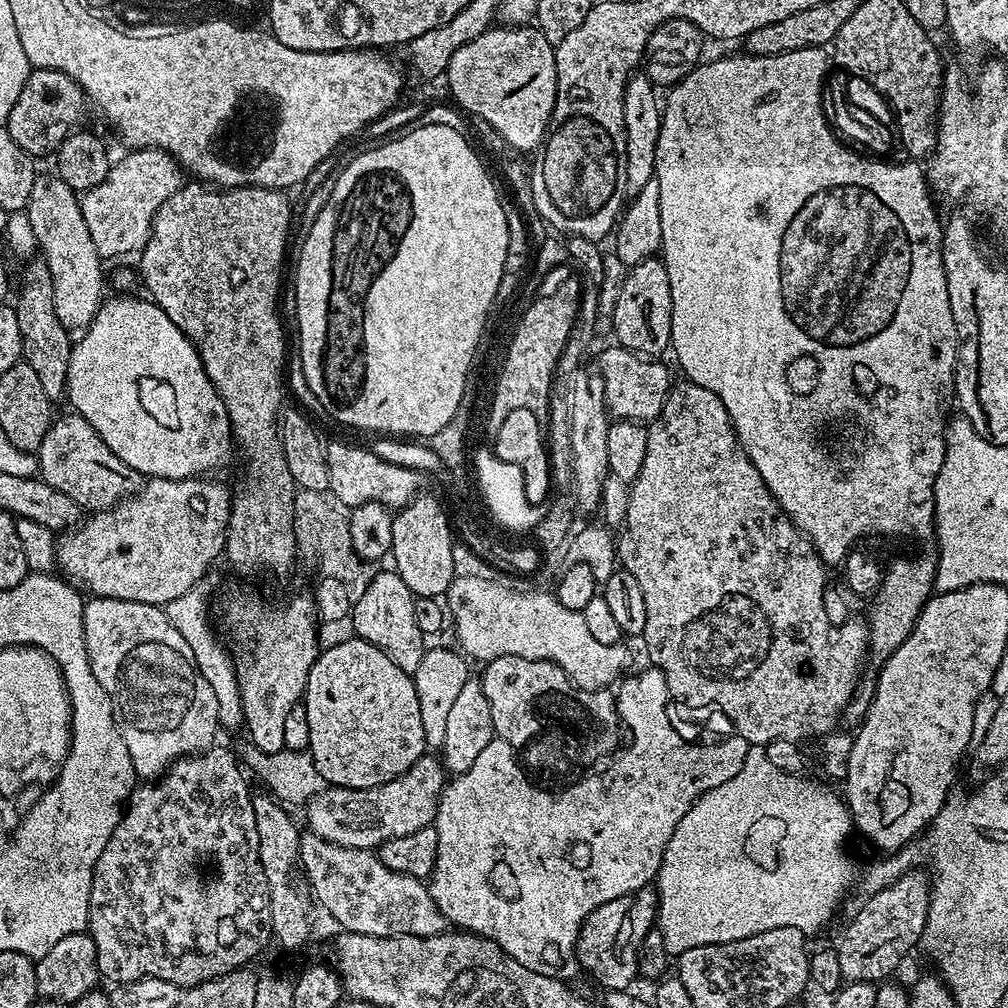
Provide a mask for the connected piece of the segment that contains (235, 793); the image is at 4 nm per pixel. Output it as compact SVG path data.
M213 746L197 755L183 756L155 782L144 782L133 788L124 814L114 834L110 834L110 842L106 842L106 850L102 850L96 865L92 868L86 931L98 950L98 970L101 977L105 981L110 980L113 985L134 982L136 979L145 979L149 976L165 979L166 982L179 985L181 989L192 988L204 980L227 976L230 972L243 969L247 965L244 963L254 959L267 946L268 940L270 944L273 939L272 919L268 905L268 883L264 867L258 858L258 826L254 822L253 793L248 792L248 784L244 781L245 773L242 771L237 753L220 747Z

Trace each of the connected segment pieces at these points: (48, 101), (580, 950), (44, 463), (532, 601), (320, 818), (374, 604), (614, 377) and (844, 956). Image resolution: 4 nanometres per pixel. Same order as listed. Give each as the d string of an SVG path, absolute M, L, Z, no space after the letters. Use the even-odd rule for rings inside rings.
M32 68L22 86L22 94L18 94L18 102L14 102L14 110L10 110L6 127L10 138L14 138L22 150L41 158L47 152L48 155L55 153L56 147L81 127L84 108L86 97L76 81L53 68Z
M651 887L640 888L629 896L614 898L598 910L591 912L582 922L580 936L576 939L576 960L580 963L581 969L592 980L597 980L608 992L627 992L633 986L632 983L638 980L636 963L638 962L638 950L644 941L644 935L651 930L658 920L658 896Z
M57 415L50 430L46 430L46 438L42 438L42 446L35 458L39 479L54 486L54 490L62 490L62 494L78 502L81 510L92 514L111 510L142 487L140 472L126 466L126 462L98 438L98 430L94 430L84 416Z
M457 574L448 587L447 600L446 612L451 627L456 627L459 647L473 661L487 662L503 656L549 660L562 666L578 688L591 692L615 685L631 669L632 652L627 643L597 642L586 626L583 612L566 610L551 591L523 592L488 576Z
M425 754L414 762L414 766L410 766L410 770L378 786L325 787L306 805L307 827L318 834L318 838L326 838L338 846L376 850L390 838L402 838L402 834L414 834L414 830L429 827L436 819L445 783L446 769L441 757Z
M394 570L380 572L364 588L361 596L355 597L350 613L350 625L359 639L378 646L402 671L415 674L422 666L426 651L426 634L418 626L416 617L417 597L412 595L410 586Z
M613 346L607 351L607 355L598 356L598 371L604 380L604 405L608 408L609 417L616 420L634 420L637 422L651 422L660 416L662 406L668 397L668 391L672 389L674 376L668 373L668 368L656 358L645 358L628 348Z
M912 868L893 880L884 888L873 891L872 896L861 906L847 926L840 942L836 944L838 964L847 983L866 981L880 982L889 979L889 976L909 954L910 950L921 943L925 930L925 922L929 912L929 898L931 883L929 875L920 868Z

